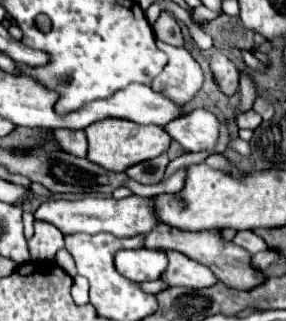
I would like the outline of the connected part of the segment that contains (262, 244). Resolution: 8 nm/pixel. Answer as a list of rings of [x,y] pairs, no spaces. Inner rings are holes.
[[[238,231],[236,237],[234,237],[234,243],[244,247],[248,253],[256,255],[260,251],[268,251],[268,245],[262,237],[258,237],[254,231]]]

